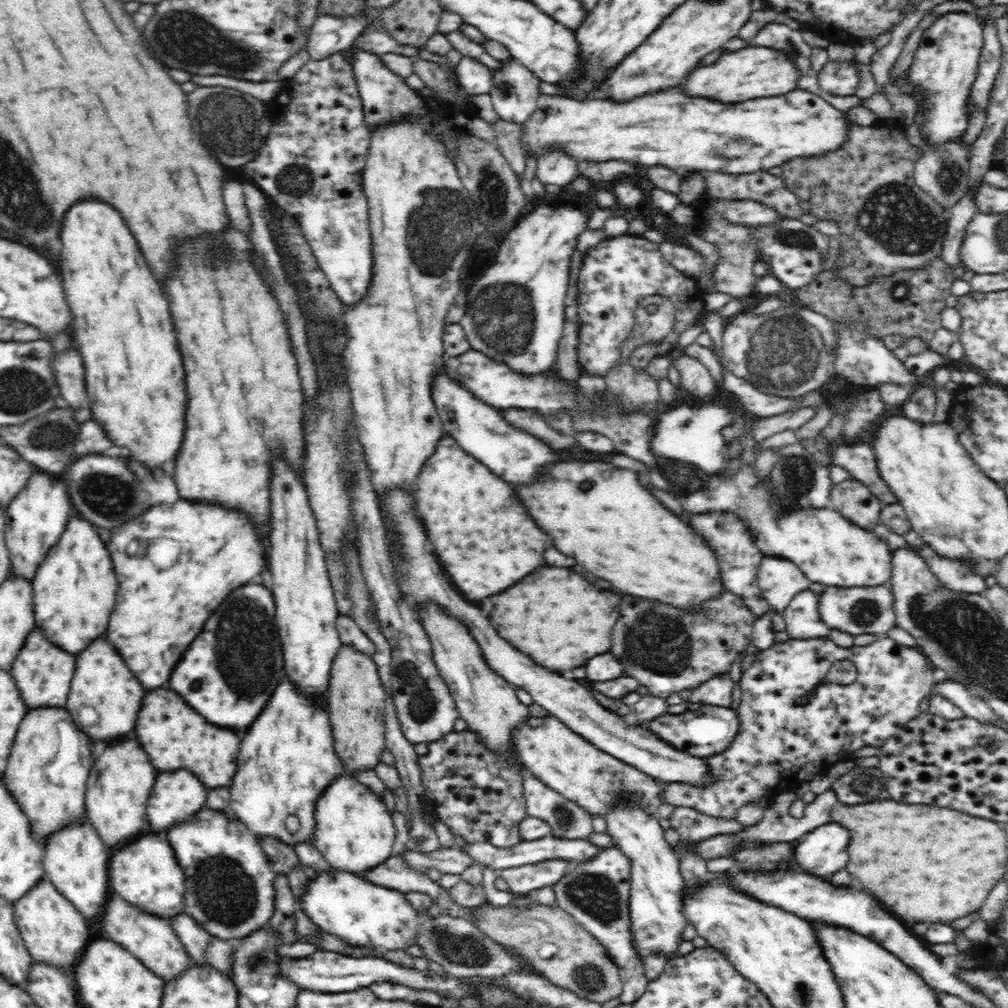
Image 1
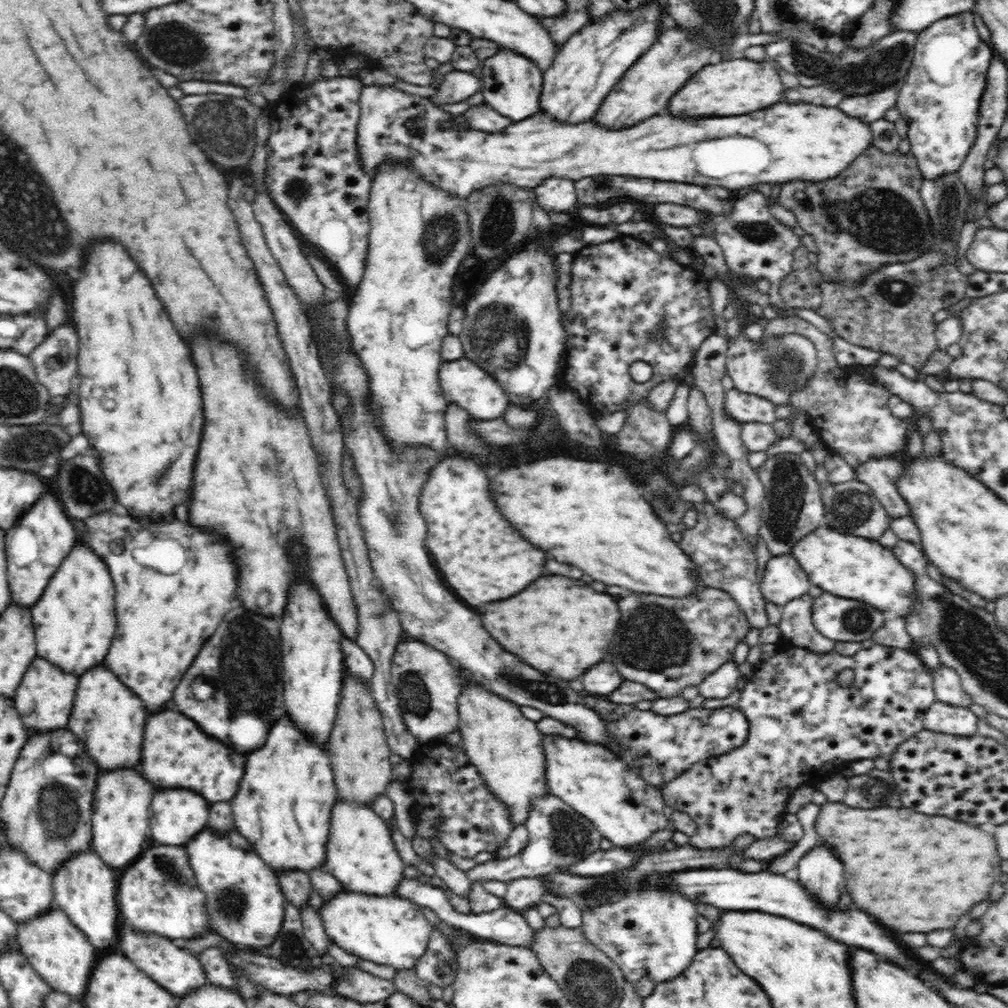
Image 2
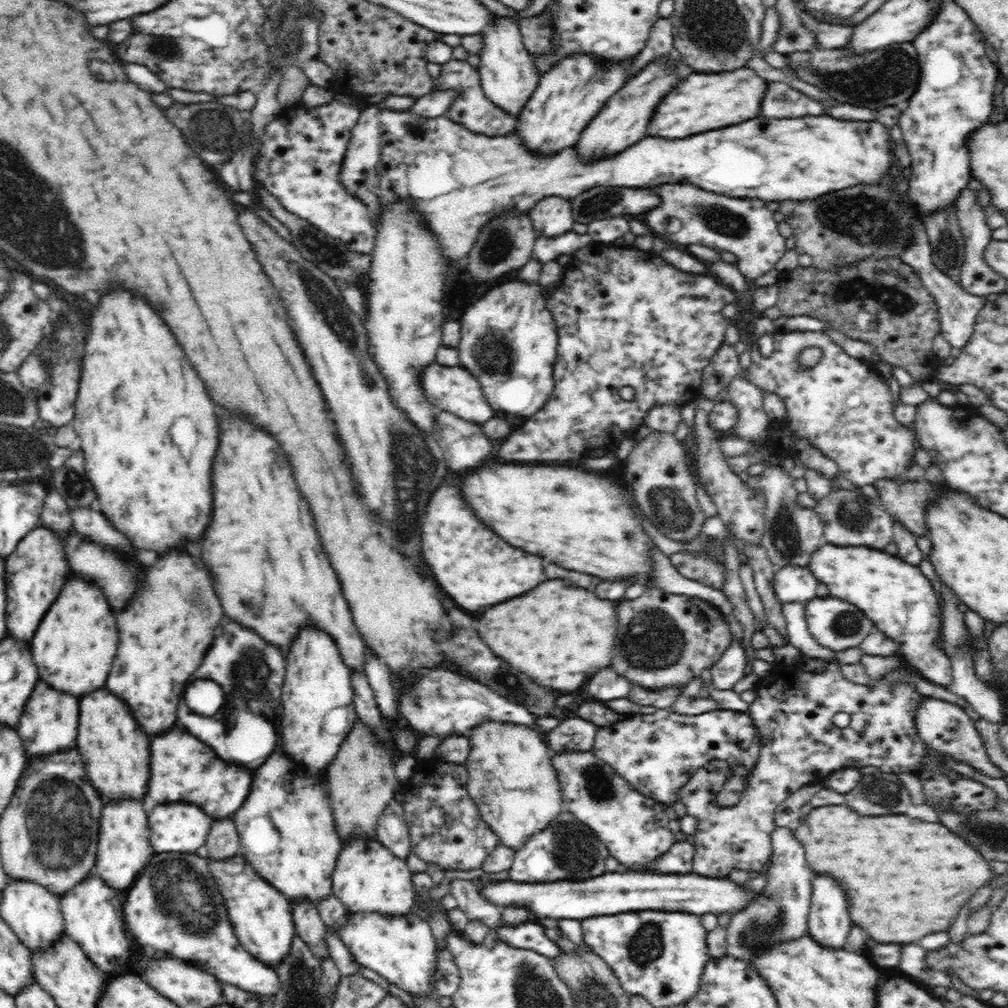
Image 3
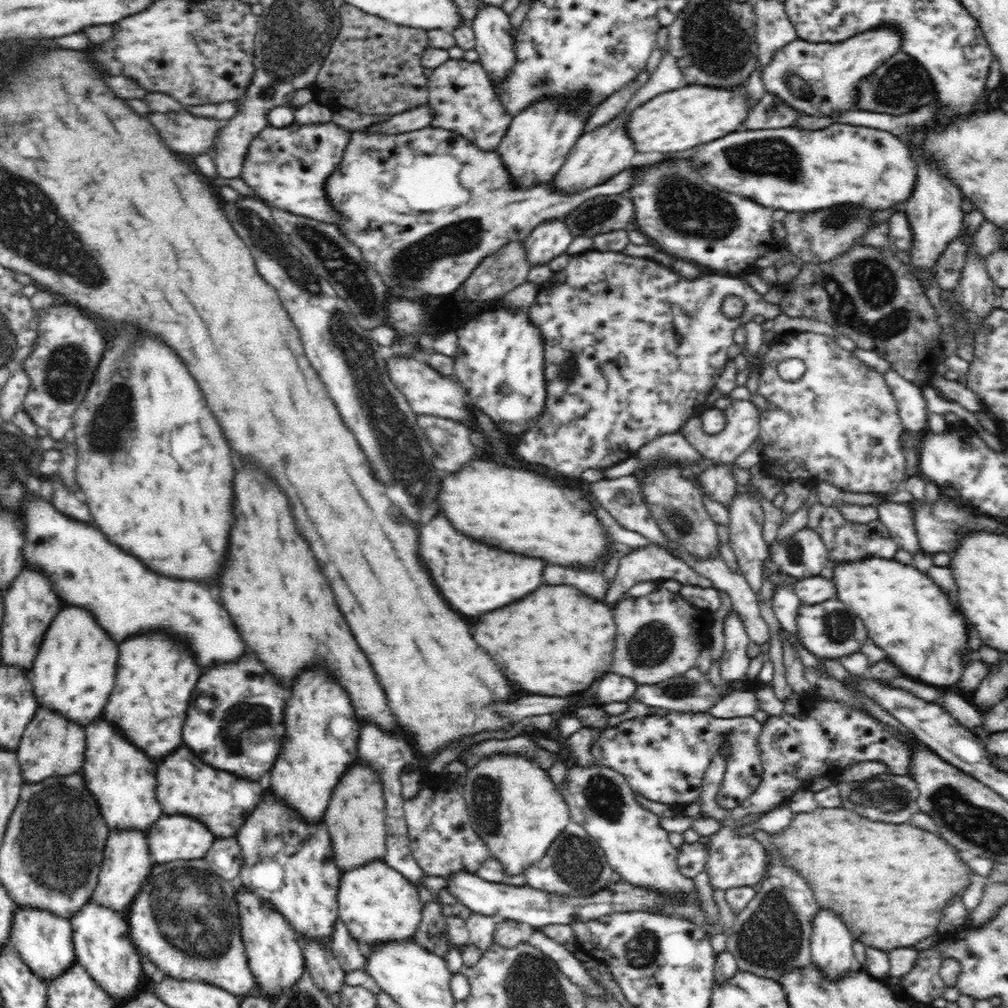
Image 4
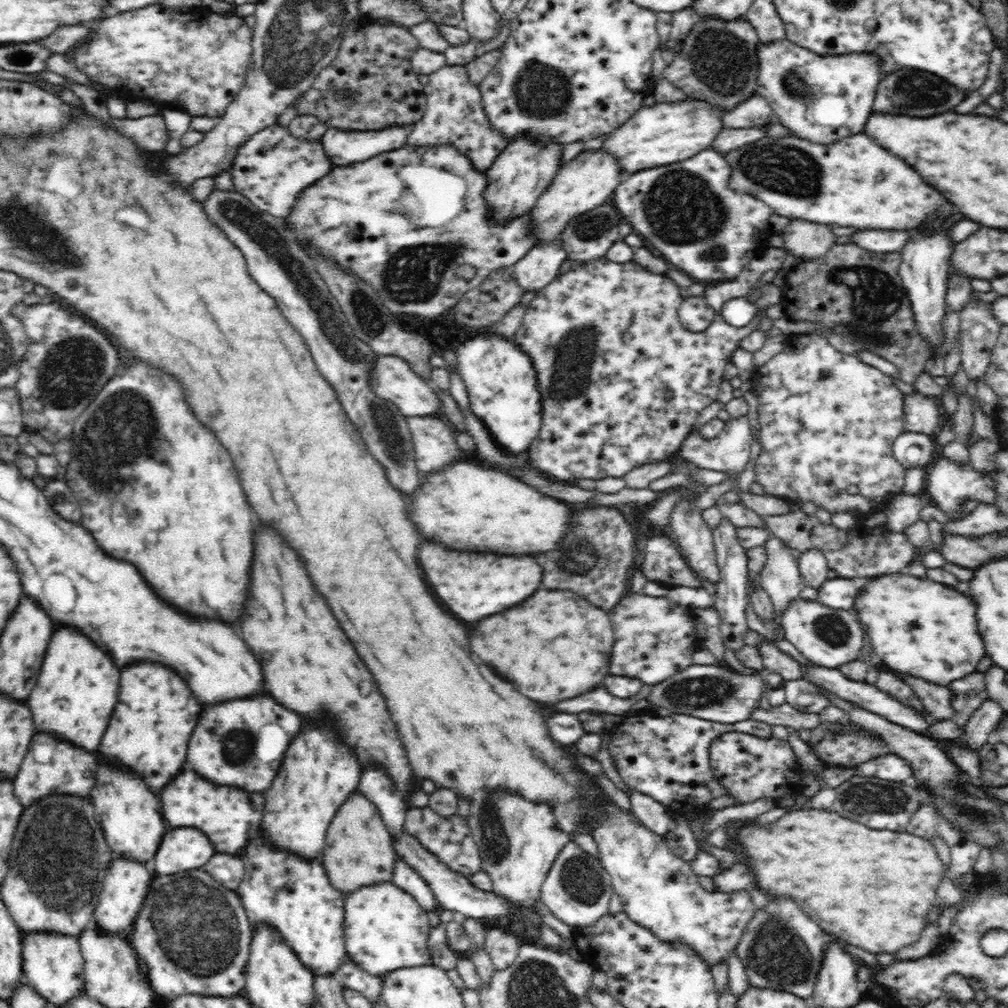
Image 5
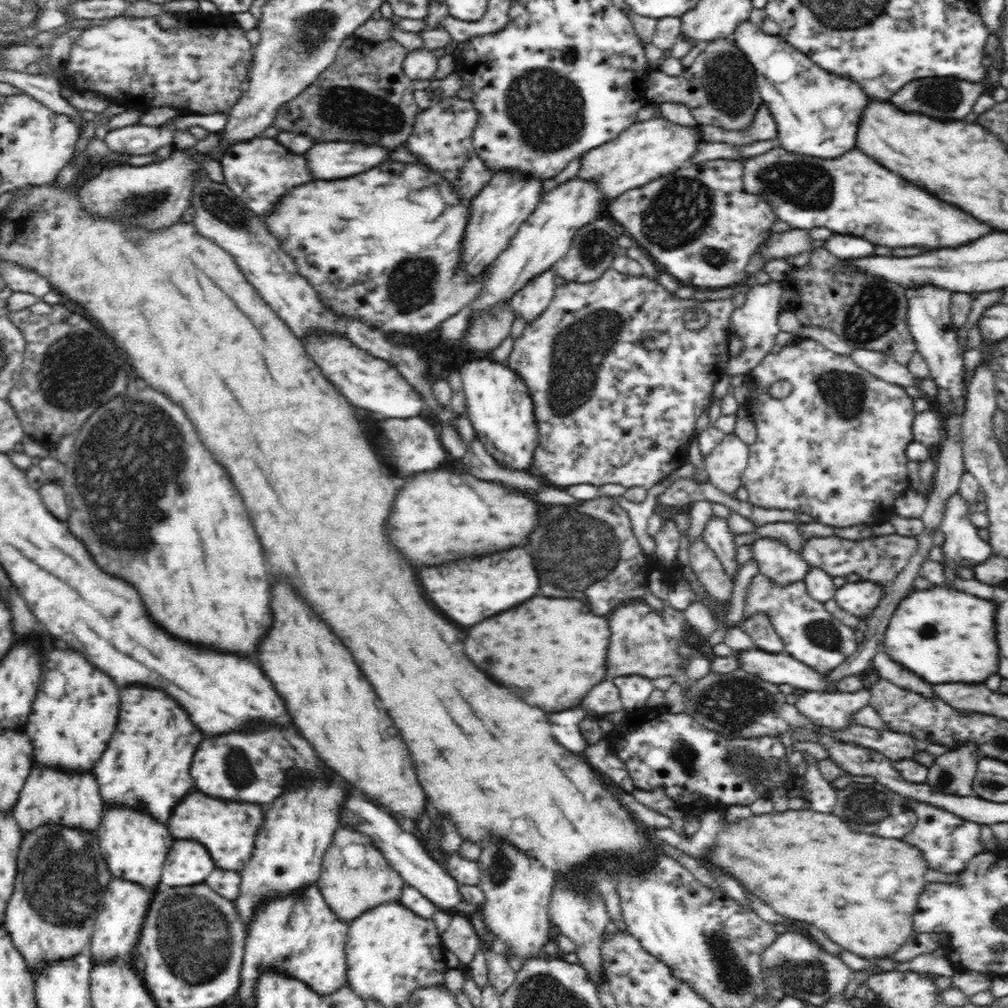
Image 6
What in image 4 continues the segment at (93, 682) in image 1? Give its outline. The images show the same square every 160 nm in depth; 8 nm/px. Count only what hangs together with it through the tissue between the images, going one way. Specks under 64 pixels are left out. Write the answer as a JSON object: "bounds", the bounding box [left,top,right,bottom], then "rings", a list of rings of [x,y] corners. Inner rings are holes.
{"bounds":[82,720,163,834],"rings":[[[98,720],[84,730],[86,748],[82,775],[109,831],[138,830],[147,834],[150,826],[163,815],[155,791],[156,764],[146,758],[142,750],[124,740],[106,720]]]}

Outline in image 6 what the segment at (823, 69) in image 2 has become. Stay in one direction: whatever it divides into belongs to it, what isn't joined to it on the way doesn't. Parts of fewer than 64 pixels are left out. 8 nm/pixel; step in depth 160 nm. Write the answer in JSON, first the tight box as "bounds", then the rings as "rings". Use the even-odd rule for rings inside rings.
{"bounds":[890,77,982,120],"rings":[[[958,77],[918,78],[914,82],[908,82],[898,94],[894,94],[890,98],[890,102],[896,104],[904,112],[920,112],[920,114],[928,114],[928,116],[940,118],[940,120],[948,120],[948,118],[960,120],[973,111],[972,106],[982,91],[981,83],[962,80]]]}

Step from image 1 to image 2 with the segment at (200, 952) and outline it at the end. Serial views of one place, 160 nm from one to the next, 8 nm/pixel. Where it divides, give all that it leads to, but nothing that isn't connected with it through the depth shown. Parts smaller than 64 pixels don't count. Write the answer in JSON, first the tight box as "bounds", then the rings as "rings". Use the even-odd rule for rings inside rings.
{"bounds":[196,947,237,991],"rings":[[[209,947],[196,957],[206,974],[208,984],[237,991],[237,978],[231,972],[231,966],[225,961],[220,948]]]}

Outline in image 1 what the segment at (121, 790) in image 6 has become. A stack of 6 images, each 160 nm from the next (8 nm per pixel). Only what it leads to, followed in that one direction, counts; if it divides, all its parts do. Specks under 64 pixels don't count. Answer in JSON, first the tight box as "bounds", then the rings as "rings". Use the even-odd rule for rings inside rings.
{"bounds":[94,500,268,690],"rings":[[[178,500],[174,506],[154,506],[144,512],[144,516],[114,528],[112,538],[109,530],[94,527],[103,542],[110,540],[106,546],[112,554],[118,578],[108,640],[116,646],[126,660],[126,666],[140,678],[140,684],[146,690],[162,688],[170,680],[184,650],[232,590],[250,582],[263,581],[265,578],[260,574],[268,570],[264,560],[268,546],[262,544],[265,538],[259,532],[256,534],[253,520],[239,510],[230,512],[222,506]],[[156,538],[168,538],[180,544],[178,560],[172,568],[166,568],[166,576],[142,576],[138,570],[142,570],[142,558],[148,558],[144,550],[148,552],[146,546]],[[128,546],[134,550],[134,556],[130,556]],[[136,550],[142,552],[142,558],[136,556]]]}

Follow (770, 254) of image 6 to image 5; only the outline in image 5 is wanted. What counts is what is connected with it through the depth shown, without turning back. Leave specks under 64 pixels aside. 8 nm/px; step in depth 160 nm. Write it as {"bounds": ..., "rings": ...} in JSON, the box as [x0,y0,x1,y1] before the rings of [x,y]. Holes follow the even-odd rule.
{"bounds":[780,220,834,260],"rings":[[[790,220],[780,232],[784,249],[799,260],[822,258],[834,245],[834,233],[828,224],[816,224],[807,220]]]}

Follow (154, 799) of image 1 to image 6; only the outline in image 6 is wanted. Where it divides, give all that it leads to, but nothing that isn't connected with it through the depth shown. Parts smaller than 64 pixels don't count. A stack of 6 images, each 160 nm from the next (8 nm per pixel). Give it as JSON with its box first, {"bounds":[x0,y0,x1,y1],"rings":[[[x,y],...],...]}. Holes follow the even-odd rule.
{"bounds":[162,840,215,886],"rings":[[[175,840],[164,862],[162,885],[192,886],[205,882],[215,870],[215,863],[200,842]]]}

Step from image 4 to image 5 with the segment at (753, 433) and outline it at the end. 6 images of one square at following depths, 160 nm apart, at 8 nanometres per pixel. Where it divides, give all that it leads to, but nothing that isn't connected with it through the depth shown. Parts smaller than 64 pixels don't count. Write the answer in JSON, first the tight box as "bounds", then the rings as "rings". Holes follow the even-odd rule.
{"bounds":[679,416,752,476],"rings":[[[748,416],[738,419],[732,419],[725,423],[722,432],[714,438],[704,438],[701,434],[697,435],[696,431],[691,431],[682,446],[680,446],[679,456],[694,463],[700,468],[723,472],[729,476],[738,474],[746,468],[746,464],[750,462],[750,443],[752,442],[752,431]]]}

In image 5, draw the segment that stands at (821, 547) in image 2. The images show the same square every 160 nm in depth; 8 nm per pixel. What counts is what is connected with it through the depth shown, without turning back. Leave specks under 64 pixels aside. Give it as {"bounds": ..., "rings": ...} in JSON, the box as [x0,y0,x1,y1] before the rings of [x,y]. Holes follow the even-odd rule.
{"bounds":[853,571,984,686],"rings":[[[907,571],[880,574],[874,578],[857,577],[854,581],[858,592],[854,598],[853,611],[870,637],[871,650],[876,660],[888,665],[894,672],[906,672],[913,677],[918,676],[928,682],[948,686],[954,680],[972,674],[978,662],[984,658],[984,642],[976,623],[976,603],[963,589],[914,577]]]}

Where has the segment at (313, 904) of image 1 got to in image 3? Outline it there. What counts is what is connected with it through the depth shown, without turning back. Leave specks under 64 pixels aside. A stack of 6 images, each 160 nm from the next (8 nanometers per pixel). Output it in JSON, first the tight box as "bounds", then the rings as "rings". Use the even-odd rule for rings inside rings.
{"bounds":[338,912,437,996],"rings":[[[415,912],[404,917],[388,917],[376,913],[347,914],[344,926],[338,934],[349,948],[356,962],[376,972],[388,983],[398,985],[411,996],[436,995],[433,988],[437,968],[437,946],[428,920],[422,920]]]}

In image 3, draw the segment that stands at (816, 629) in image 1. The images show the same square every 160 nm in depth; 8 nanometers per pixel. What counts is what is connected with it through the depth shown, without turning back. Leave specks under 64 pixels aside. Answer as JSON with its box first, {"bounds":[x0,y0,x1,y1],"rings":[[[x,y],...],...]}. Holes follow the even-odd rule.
{"bounds":[782,603,835,661],"rings":[[[782,603],[782,614],[785,618],[788,642],[794,648],[799,648],[803,657],[823,661],[832,661],[835,658],[835,652],[832,649],[818,644],[810,635],[805,617],[805,603]]]}

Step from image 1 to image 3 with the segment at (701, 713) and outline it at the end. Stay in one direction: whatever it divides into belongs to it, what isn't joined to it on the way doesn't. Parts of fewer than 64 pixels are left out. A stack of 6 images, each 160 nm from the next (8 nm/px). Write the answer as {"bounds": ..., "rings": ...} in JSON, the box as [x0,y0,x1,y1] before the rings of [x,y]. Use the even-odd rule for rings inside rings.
{"bounds":[591,708,760,806],"rings":[[[720,708],[712,712],[688,716],[669,709],[657,709],[652,714],[637,713],[632,718],[620,719],[611,725],[598,727],[591,753],[607,762],[622,778],[632,783],[634,790],[664,805],[678,802],[678,792],[688,782],[694,770],[707,765],[712,759],[722,760],[731,766],[731,775],[716,795],[715,801],[719,806],[734,806],[740,802],[740,794],[744,792],[748,774],[758,762],[760,737],[752,717],[746,712]]]}

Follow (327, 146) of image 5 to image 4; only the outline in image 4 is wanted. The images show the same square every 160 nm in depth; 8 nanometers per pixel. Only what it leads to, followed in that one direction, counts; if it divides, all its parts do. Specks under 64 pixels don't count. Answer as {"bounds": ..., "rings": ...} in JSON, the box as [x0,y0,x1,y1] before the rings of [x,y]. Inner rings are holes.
{"bounds":[370,104,433,134],"rings":[[[429,104],[412,108],[398,114],[392,115],[390,119],[370,126],[371,132],[382,132],[383,134],[402,134],[429,126],[433,119],[433,112]]]}

